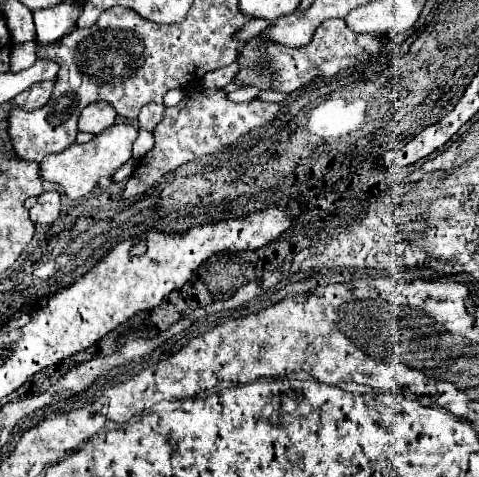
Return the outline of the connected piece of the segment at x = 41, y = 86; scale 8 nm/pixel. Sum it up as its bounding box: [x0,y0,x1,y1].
[10,82,54,110]

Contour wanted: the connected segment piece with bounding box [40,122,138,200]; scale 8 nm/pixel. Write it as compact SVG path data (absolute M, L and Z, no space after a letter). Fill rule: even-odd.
M114 124L110 130L94 136L88 144L72 144L70 148L50 154L40 162L40 176L48 182L60 184L68 198L76 200L84 194L88 194L96 184L100 176L110 178L116 168L126 164L132 158L132 142L138 138L138 128L134 124Z

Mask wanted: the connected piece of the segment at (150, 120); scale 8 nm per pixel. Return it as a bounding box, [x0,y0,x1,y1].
[138,104,166,130]

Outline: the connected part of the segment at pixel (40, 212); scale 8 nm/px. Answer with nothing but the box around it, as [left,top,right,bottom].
[30,190,60,224]

